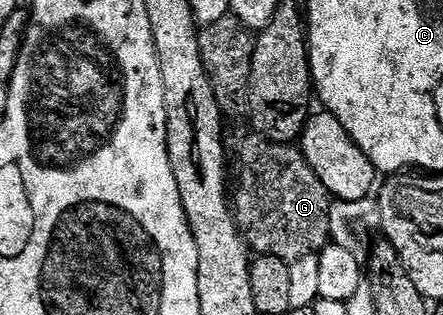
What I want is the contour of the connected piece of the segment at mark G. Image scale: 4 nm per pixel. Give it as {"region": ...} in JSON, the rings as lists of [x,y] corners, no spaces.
{"region":[[[252,136],[253,138],[245,138],[241,142],[241,147],[237,150],[237,163],[231,166],[231,209],[233,211],[233,219],[237,222],[237,228],[241,232],[241,237],[245,240],[245,245],[254,255],[266,254],[267,256],[275,256],[279,260],[292,264],[295,260],[299,260],[308,254],[317,254],[330,245],[331,239],[329,235],[328,214],[331,203],[331,195],[323,188],[323,184],[319,180],[319,176],[315,176],[315,172],[305,159],[305,155],[301,153],[296,145],[286,144],[283,142],[270,142],[269,139],[260,136]]]}

